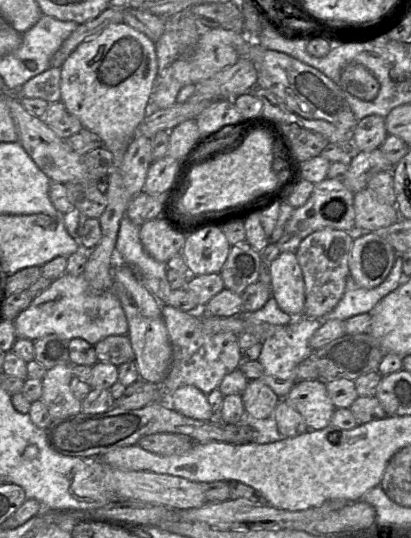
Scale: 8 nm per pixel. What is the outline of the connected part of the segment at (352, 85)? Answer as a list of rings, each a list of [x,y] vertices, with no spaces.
[[[349,63],[342,69],[339,85],[344,91],[365,101],[373,100],[380,89],[373,73],[359,63]]]

